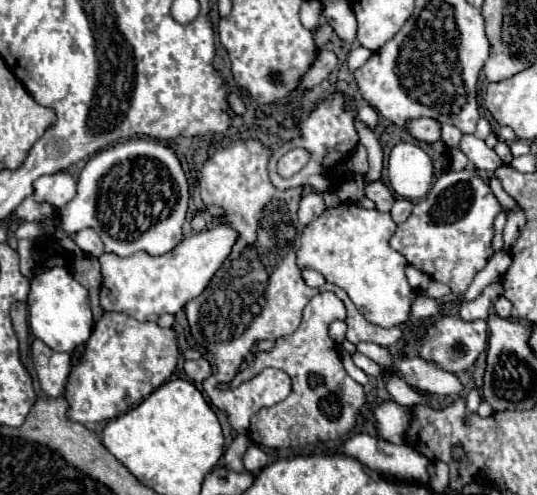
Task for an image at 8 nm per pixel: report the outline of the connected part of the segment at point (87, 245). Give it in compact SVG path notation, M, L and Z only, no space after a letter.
M83 228L75 234L75 242L77 246L85 252L85 254L91 254L91 256L101 256L103 254L103 242L101 238L91 230L91 228Z

